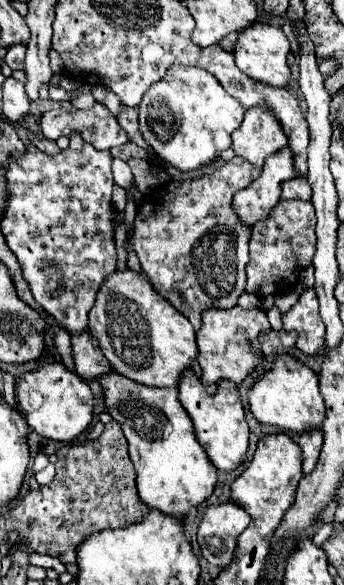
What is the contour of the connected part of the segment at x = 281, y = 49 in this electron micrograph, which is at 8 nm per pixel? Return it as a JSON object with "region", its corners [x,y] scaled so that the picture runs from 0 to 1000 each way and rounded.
{"region":[[[733,38],[721,48],[709,48],[686,68],[686,79],[674,85],[686,113],[727,133],[750,140],[773,140],[785,147],[831,147],[843,137],[843,116],[831,109],[831,96],[843,89],[843,72],[831,58],[814,48],[797,48],[767,38]]]}

